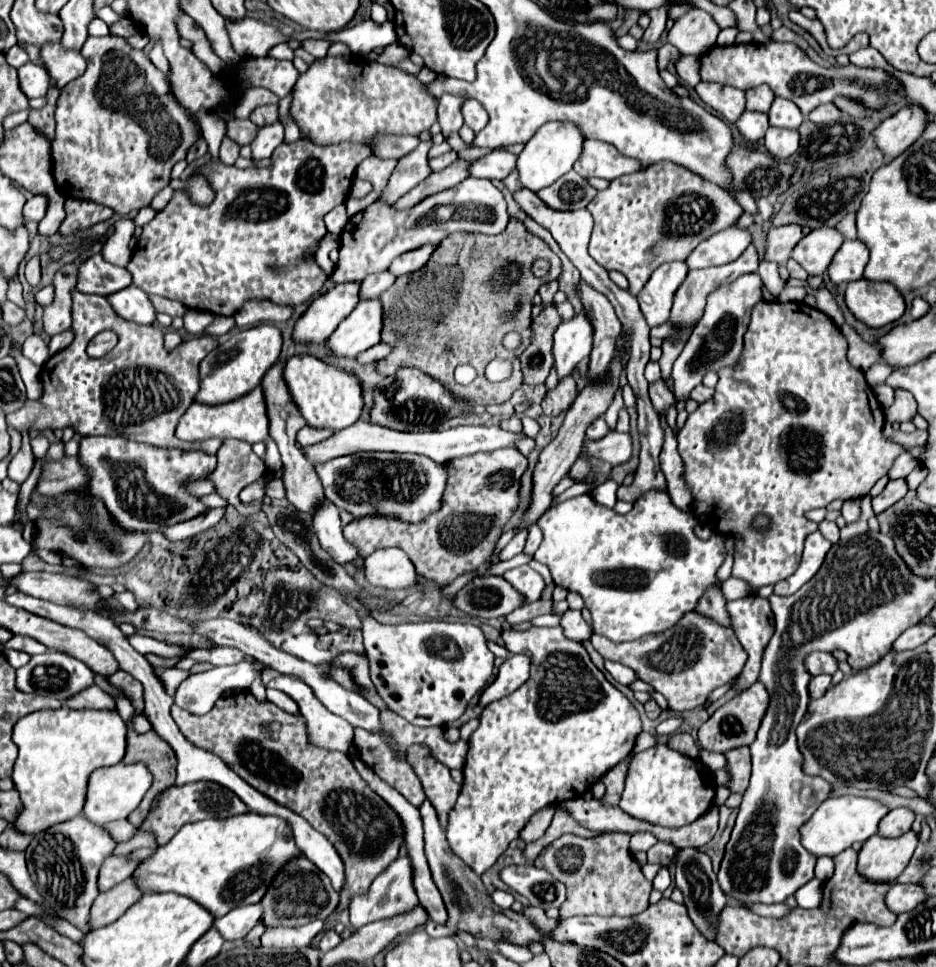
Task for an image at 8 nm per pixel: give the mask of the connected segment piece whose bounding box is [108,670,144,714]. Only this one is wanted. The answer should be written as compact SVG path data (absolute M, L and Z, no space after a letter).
M118 670L116 674L112 674L112 678L108 678L114 686L122 688L128 698L132 700L132 706L136 708L136 714L140 714L144 710L144 700L142 700L142 686L140 682L136 682L136 678L132 678L128 672L124 670Z

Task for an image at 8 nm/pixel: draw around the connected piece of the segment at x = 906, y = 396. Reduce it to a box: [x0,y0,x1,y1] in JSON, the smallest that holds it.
[886,390,916,424]

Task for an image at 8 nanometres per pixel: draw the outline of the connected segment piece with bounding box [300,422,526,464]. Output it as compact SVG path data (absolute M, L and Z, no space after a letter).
M356 422L340 432L334 432L330 438L312 444L302 446L300 450L312 464L320 464L326 460L332 460L336 456L346 454L358 454L358 452L396 452L396 454L424 454L436 462L448 462L452 458L472 456L478 452L492 452L498 448L512 448L518 440L526 438L524 432L510 432L500 428L498 424L490 426L456 426L450 430L436 430L436 432L396 432L390 428L380 428L370 422Z

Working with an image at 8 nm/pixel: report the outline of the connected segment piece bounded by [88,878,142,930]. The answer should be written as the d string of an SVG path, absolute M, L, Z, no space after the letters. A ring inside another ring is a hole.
M132 878L124 880L122 884L106 892L100 892L100 896L94 900L92 910L90 910L90 920L88 920L90 930L116 922L132 904L140 900L140 896L142 892L136 888Z

